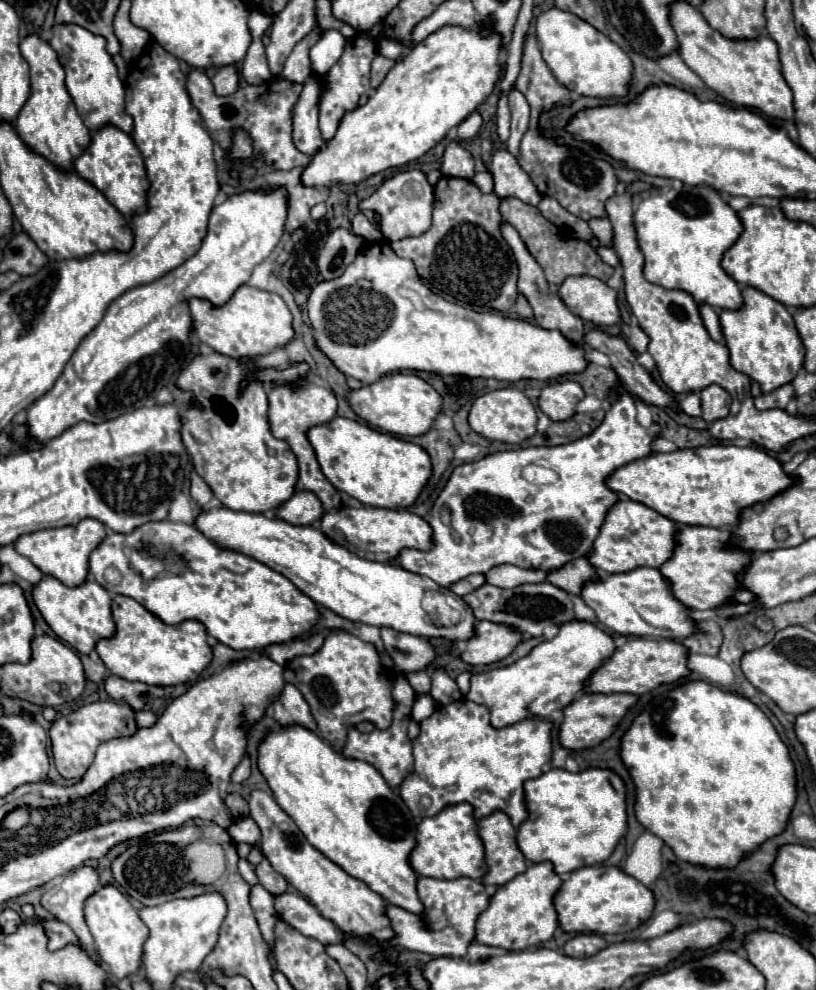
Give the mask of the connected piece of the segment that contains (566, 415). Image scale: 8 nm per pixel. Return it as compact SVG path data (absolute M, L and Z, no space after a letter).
M559 381L547 385L539 395L539 407L551 421L567 421L575 415L577 403L585 397L575 381Z

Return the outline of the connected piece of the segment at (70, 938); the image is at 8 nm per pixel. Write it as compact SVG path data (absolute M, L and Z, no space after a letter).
M43 921L43 925L45 925L47 935L49 935L49 949L51 951L61 949L67 943L77 943L79 945L79 939L73 935L69 925L65 925L61 921Z

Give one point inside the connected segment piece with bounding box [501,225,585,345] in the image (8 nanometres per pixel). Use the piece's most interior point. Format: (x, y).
(550, 312)

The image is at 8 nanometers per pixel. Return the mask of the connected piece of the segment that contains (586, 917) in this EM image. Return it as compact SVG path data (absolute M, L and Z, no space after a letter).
M591 865L571 871L555 895L559 925L567 933L629 933L651 917L653 907L653 891L617 865Z

